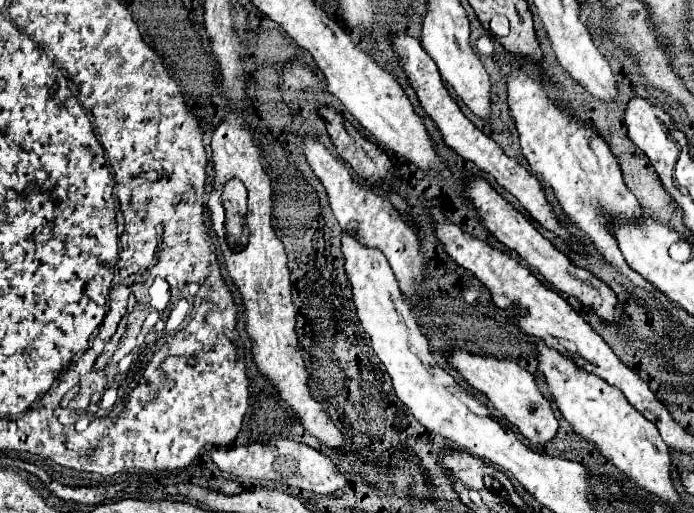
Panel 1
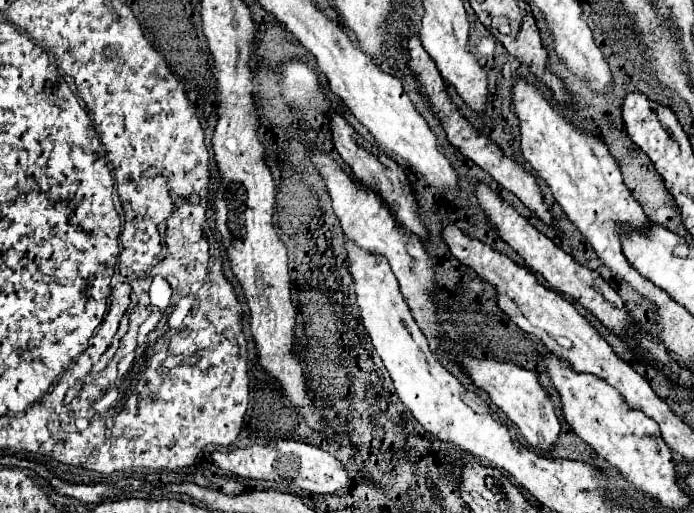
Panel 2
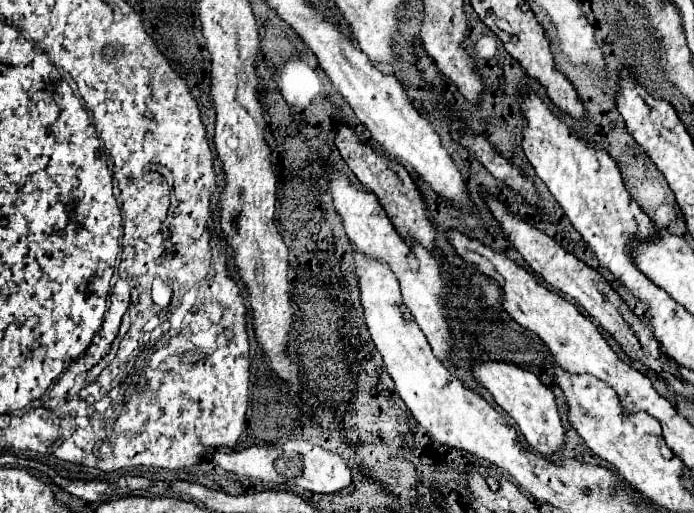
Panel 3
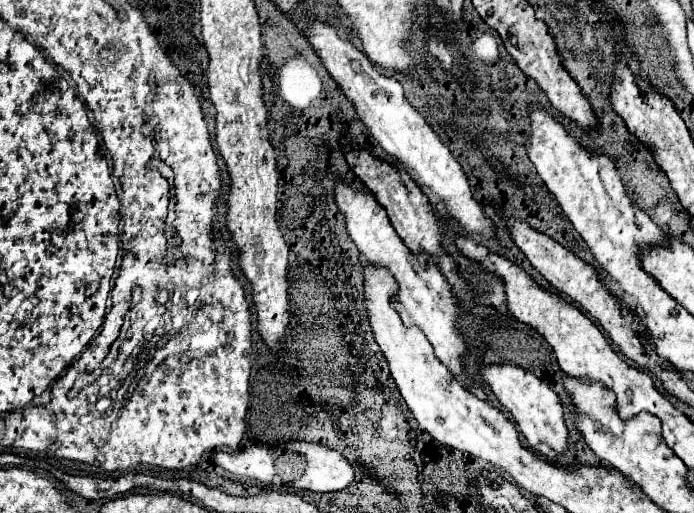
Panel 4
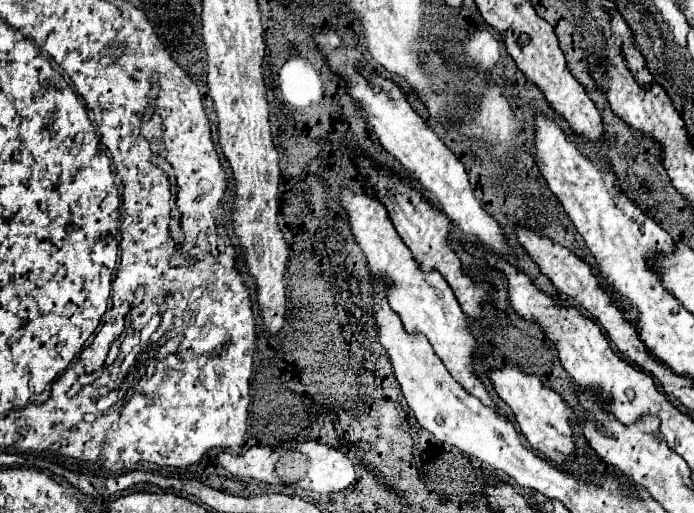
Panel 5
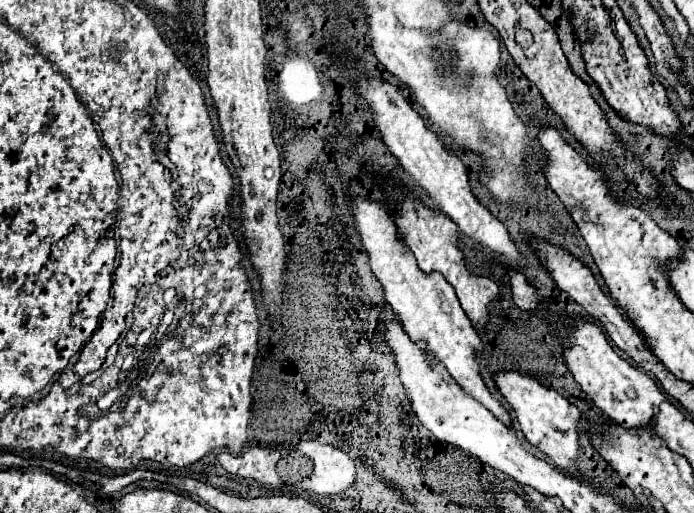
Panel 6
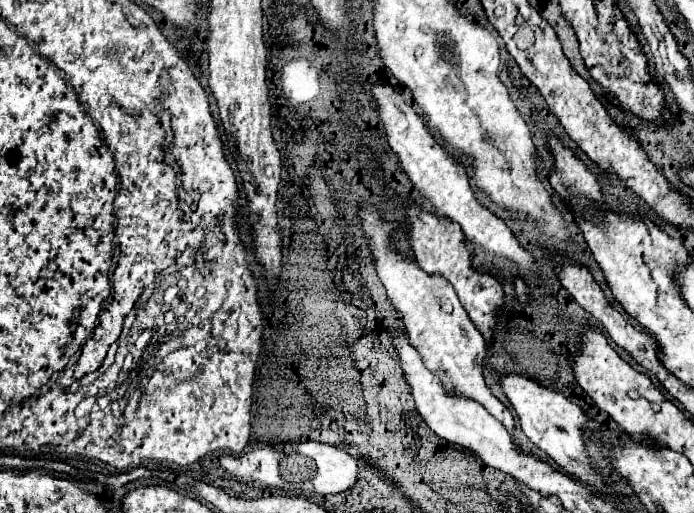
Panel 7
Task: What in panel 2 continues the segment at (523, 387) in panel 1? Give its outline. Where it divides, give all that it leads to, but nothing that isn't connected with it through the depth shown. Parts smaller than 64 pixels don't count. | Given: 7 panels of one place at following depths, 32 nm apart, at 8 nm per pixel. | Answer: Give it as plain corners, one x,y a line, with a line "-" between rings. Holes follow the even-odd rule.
472,356
458,358
458,362
466,368
472,382
478,388
486,390
490,394
492,402
518,426
518,430
522,432
522,436
526,438
526,442
532,448
548,454
558,444
562,426
560,426
558,414
556,414
556,408
552,404
552,396
540,386
534,372
524,370
524,368
512,364
512,362
478,360
478,358
472,358

